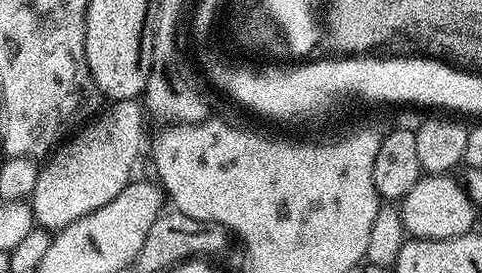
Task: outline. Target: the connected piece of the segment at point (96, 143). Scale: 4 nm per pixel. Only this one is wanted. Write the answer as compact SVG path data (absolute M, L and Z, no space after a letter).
M118 99L110 107L113 108L106 115L98 114L92 121L86 122L72 138L62 142L44 160L31 196L33 218L38 228L48 229L53 233L60 231L61 228L79 221L79 217L107 205L111 197L119 197L122 189L134 178L133 166L136 165L137 154L141 151L147 112L137 99Z

